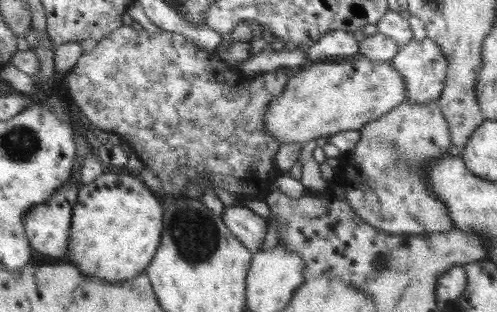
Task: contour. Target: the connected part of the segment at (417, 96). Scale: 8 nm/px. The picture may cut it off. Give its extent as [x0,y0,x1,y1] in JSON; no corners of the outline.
[389,39,448,103]

